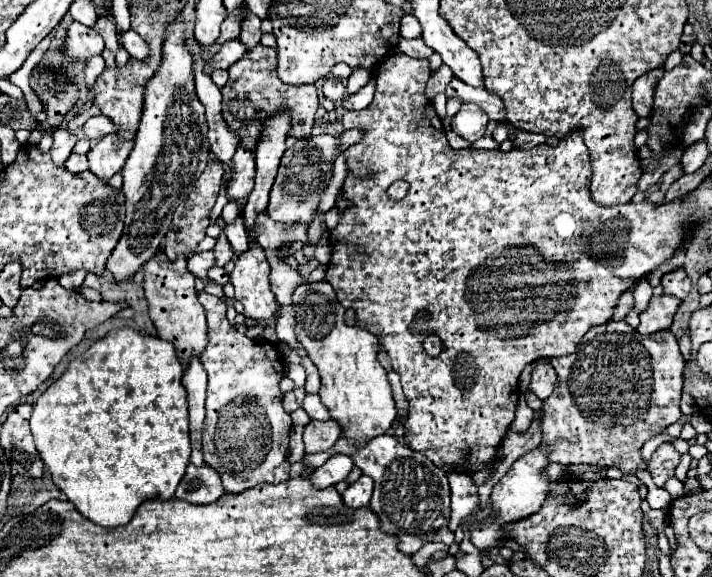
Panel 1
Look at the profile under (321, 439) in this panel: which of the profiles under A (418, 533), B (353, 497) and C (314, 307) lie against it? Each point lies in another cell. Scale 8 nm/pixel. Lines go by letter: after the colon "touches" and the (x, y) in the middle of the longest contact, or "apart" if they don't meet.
A: touches (327, 449)
B: apart
C: touches (339, 424)

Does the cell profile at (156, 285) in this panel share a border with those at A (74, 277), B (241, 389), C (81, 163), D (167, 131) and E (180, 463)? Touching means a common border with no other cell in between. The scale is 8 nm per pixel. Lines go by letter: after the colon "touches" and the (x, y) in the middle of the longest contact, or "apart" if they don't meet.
A: apart
B: touches (207, 324)
C: apart
D: touches (151, 258)
E: touches (175, 350)

